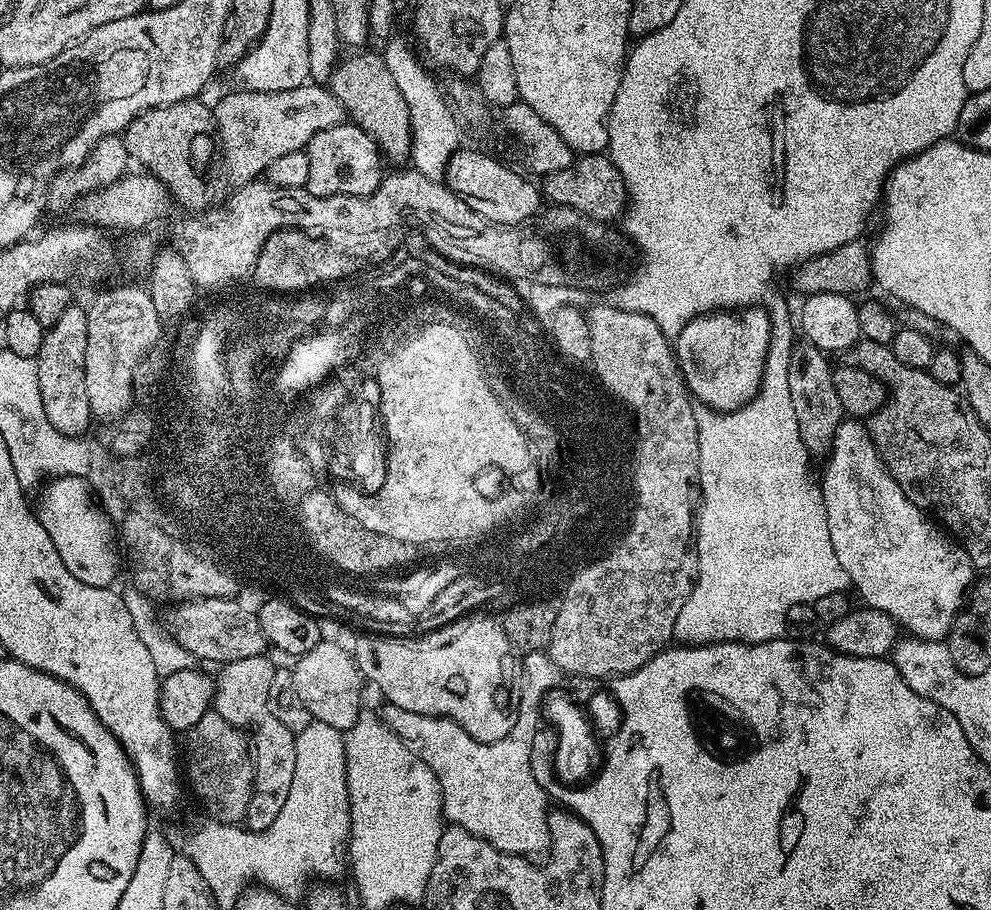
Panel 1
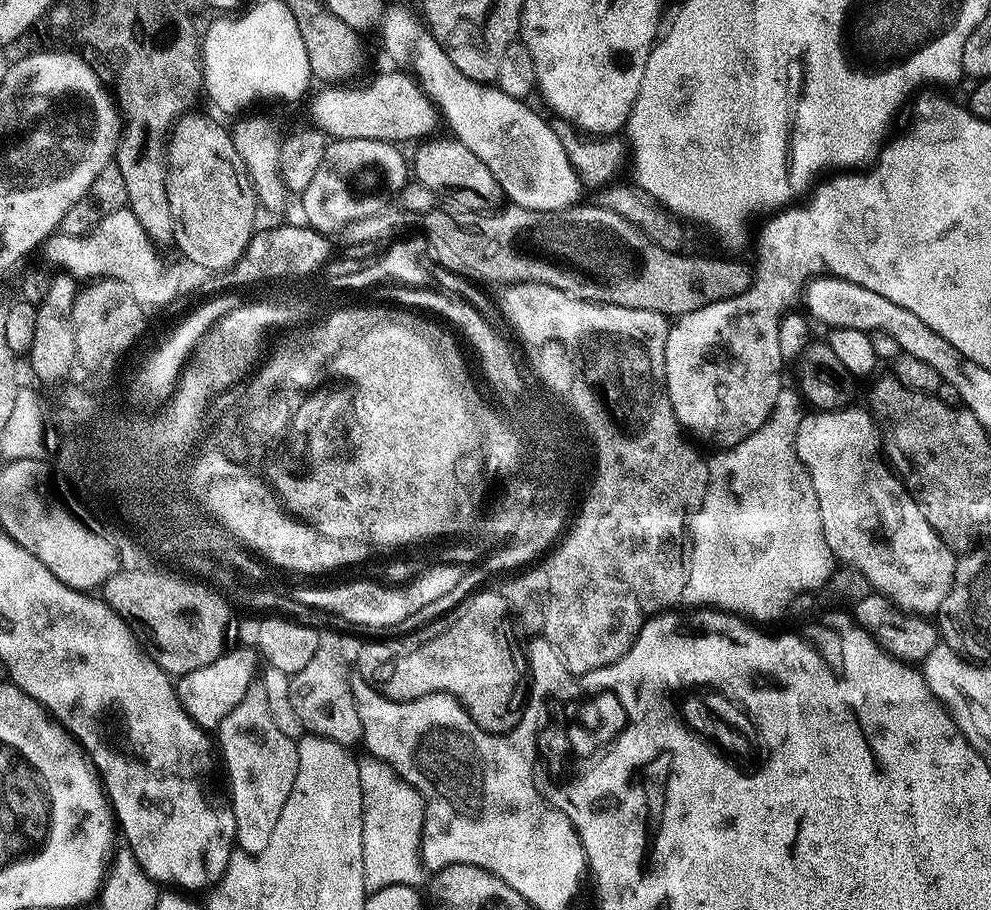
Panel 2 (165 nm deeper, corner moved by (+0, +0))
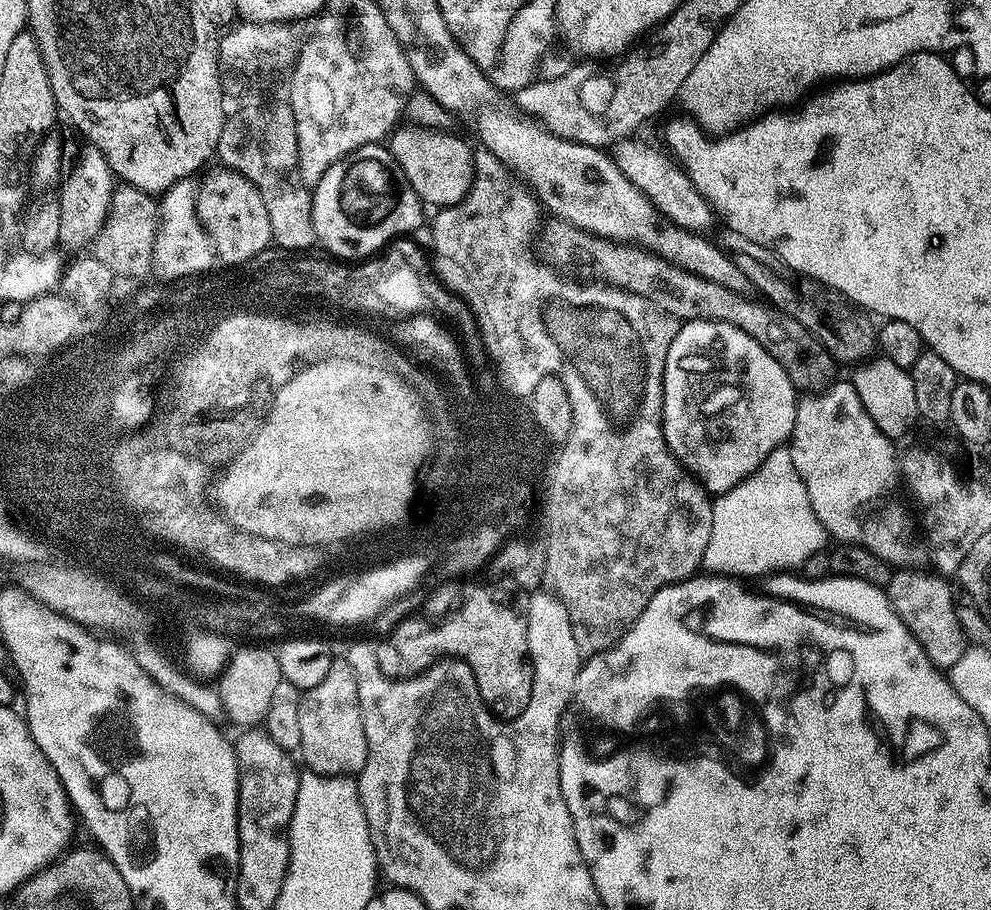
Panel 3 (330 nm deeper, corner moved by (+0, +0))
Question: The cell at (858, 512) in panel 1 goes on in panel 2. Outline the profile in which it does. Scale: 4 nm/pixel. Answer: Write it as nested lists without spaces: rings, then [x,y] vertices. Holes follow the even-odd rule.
[[[849,406],[834,412],[822,412],[812,410],[801,415],[800,425],[798,426],[798,434],[796,435],[796,453],[798,458],[803,462],[804,467],[808,469],[809,476],[812,477],[812,485],[814,486],[814,494],[818,498],[818,514],[822,514],[822,534],[826,534],[826,542],[832,550],[833,557],[837,561],[846,562],[847,567],[862,570],[862,574],[866,574],[866,578],[870,578],[873,589],[887,596],[889,600],[895,601],[896,605],[903,608],[906,612],[915,612],[917,614],[936,614],[939,613],[942,602],[946,598],[946,594],[950,590],[950,586],[954,582],[954,570],[958,559],[957,553],[946,546],[946,542],[942,542],[942,538],[938,538],[938,534],[934,530],[934,526],[930,526],[930,522],[926,522],[926,514],[922,514],[922,510],[918,506],[918,502],[904,486],[903,479],[884,460],[880,457],[880,444],[882,448],[882,436],[878,431],[878,425],[867,411],[856,408],[857,406]]]

